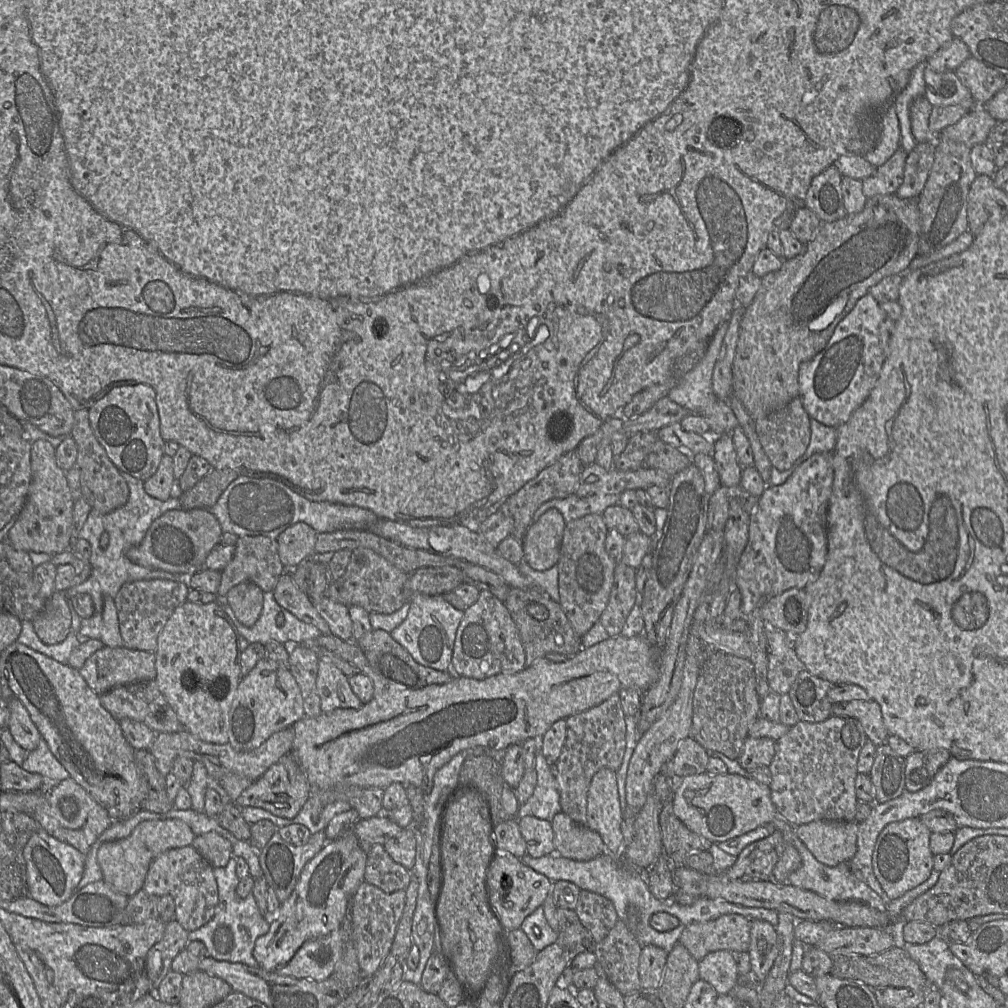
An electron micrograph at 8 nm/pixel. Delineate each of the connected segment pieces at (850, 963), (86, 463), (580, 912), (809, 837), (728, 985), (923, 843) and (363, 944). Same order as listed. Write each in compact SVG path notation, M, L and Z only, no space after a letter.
M894 946L880 954L863 956L854 953L831 954L833 966L830 974L841 979L862 981L871 988L922 988L928 989L930 983L919 965L902 948Z
M75 410L74 424L70 433L77 446L76 467L80 470L81 493L92 509L100 513L109 513L127 503L129 487L118 468L107 456L103 446L96 439L90 425L88 410Z
M587 890L580 891L575 912L596 943L602 941L619 920L609 899Z
M815 820L795 826L795 833L820 863L835 867L855 855L858 824L855 821Z
M718 950L698 961L699 978L711 984L719 995L732 994L739 973L730 951Z
M918 817L889 823L880 832L873 850L872 866L888 899L901 897L931 875L934 869L934 854L929 846L931 833Z
M364 881L351 900L352 940L362 976L372 975L390 953L406 901L405 890L385 893Z

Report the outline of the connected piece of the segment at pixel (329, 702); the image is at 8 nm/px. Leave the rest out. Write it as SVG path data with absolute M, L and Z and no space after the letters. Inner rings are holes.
M319 659L316 688L321 700L322 713L337 708L359 709L363 706L354 694L348 678L330 661Z

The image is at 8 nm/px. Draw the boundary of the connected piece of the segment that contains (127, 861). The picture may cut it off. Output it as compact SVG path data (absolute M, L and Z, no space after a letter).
M180 819L143 821L128 837L101 845L97 860L103 881L115 891L132 897L143 888L149 866L158 855L173 848L190 846L195 837L190 826Z

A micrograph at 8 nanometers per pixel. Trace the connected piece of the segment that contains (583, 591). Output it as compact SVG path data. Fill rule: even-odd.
M588 514L579 519L565 523L560 546L560 556L556 564L558 568L559 605L568 618L575 633L582 638L597 622L609 600L614 579L614 569L618 559L612 558L605 550L604 541L608 529L602 515Z

